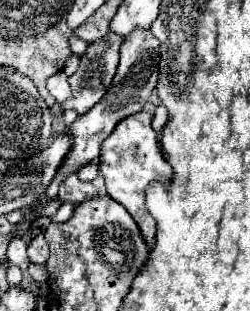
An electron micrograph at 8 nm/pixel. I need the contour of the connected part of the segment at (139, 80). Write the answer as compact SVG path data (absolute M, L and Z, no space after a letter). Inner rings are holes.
M135 30L131 36L127 36L123 40L119 56L121 58L119 58L117 74L111 82L111 90L107 90L107 94L101 98L101 102L97 102L95 108L91 108L87 114L79 116L71 124L71 128L69 128L71 130L71 150L67 152L67 158L63 160L63 166L59 166L59 174L55 174L55 178L51 180L51 186L47 186L47 194L45 194L45 198L39 200L39 206L43 206L43 202L47 202L47 198L57 198L57 188L69 174L75 174L81 166L85 166L91 160L99 158L101 142L113 132L113 128L117 126L119 120L143 110L145 104L149 102L149 96L153 94L155 84L157 84L159 42L151 36L151 32Z

